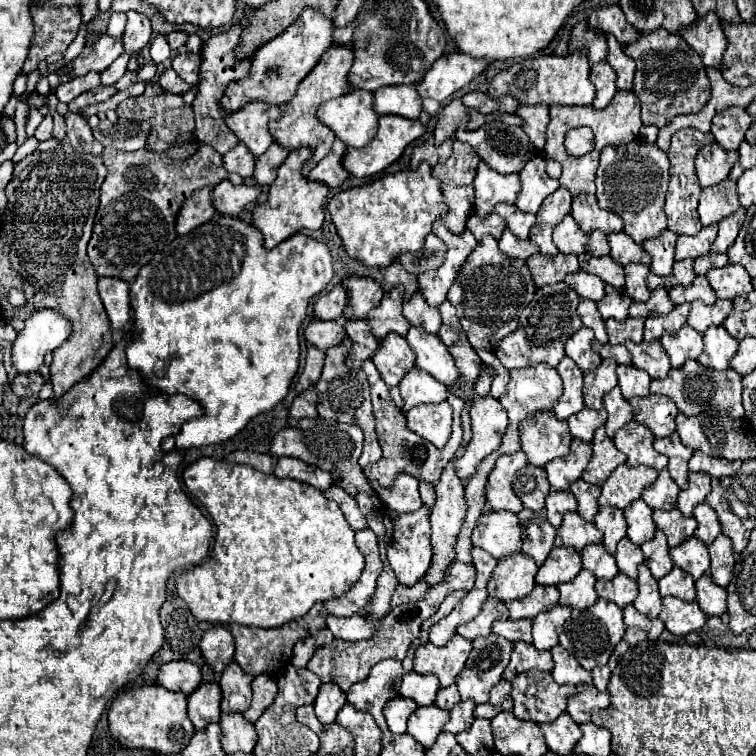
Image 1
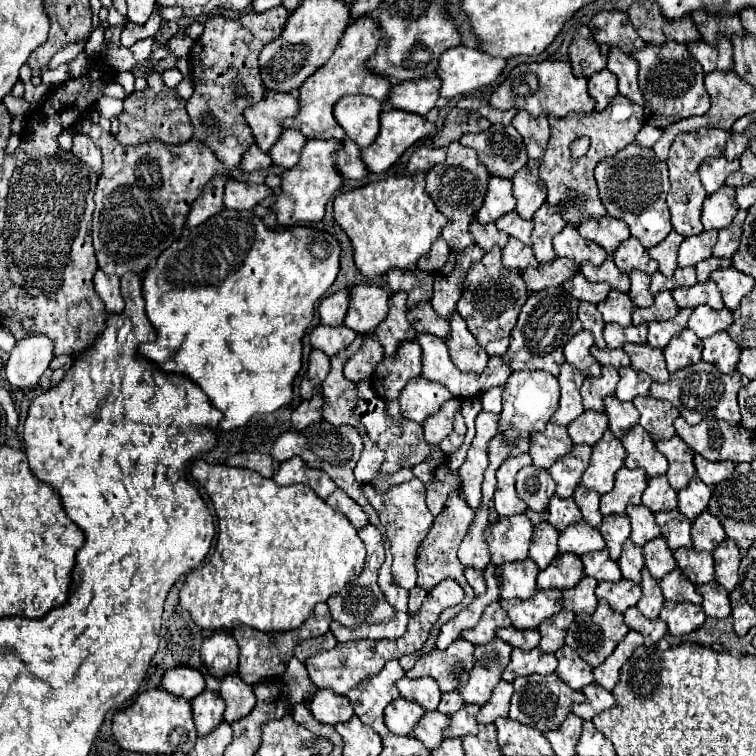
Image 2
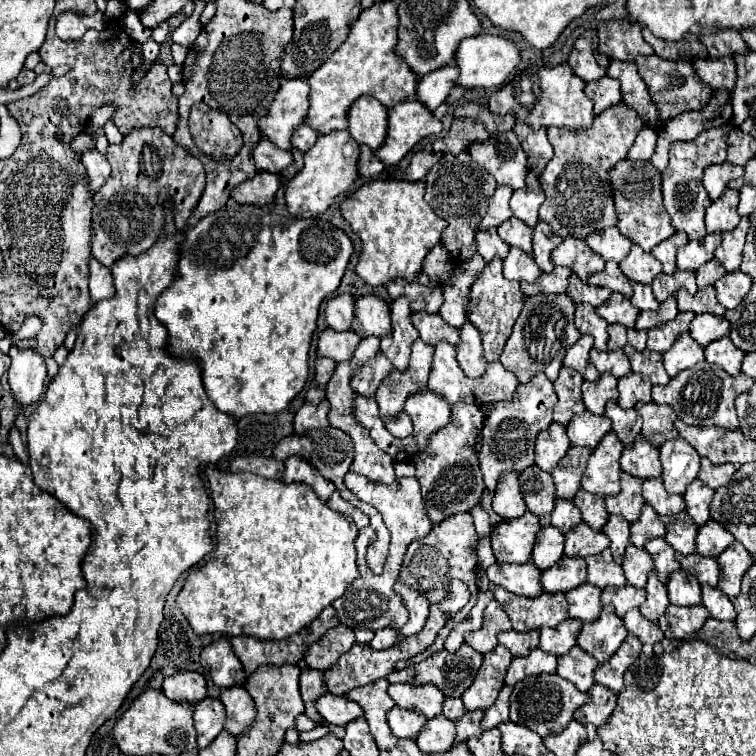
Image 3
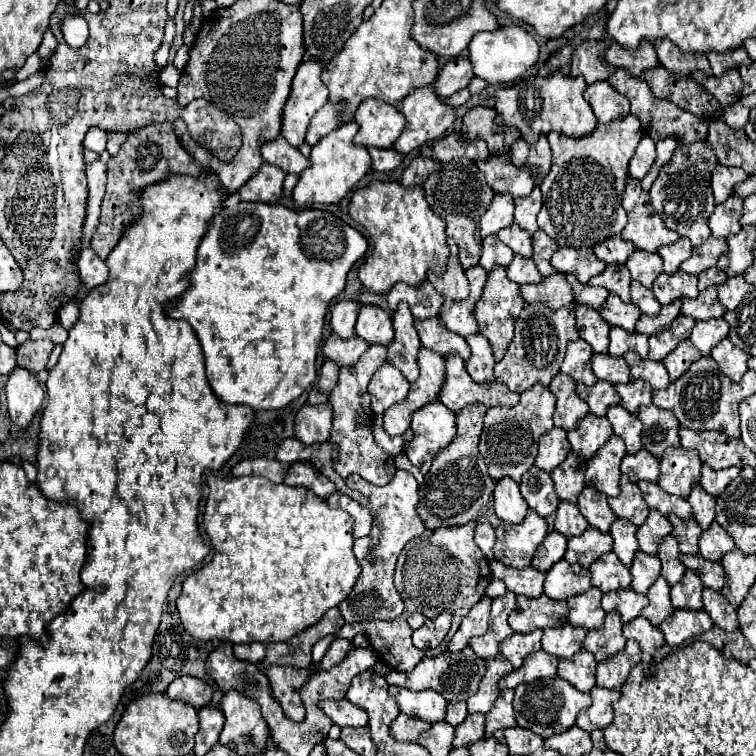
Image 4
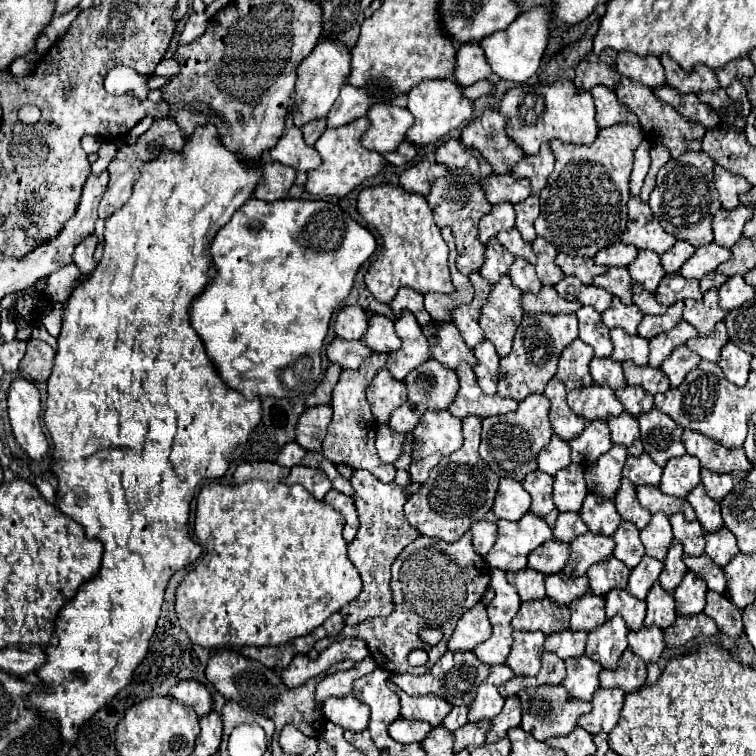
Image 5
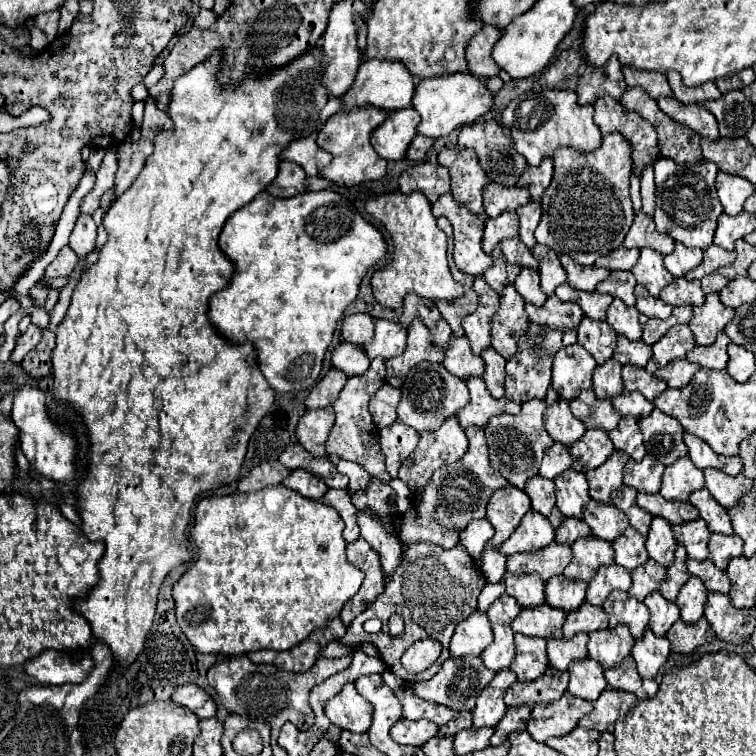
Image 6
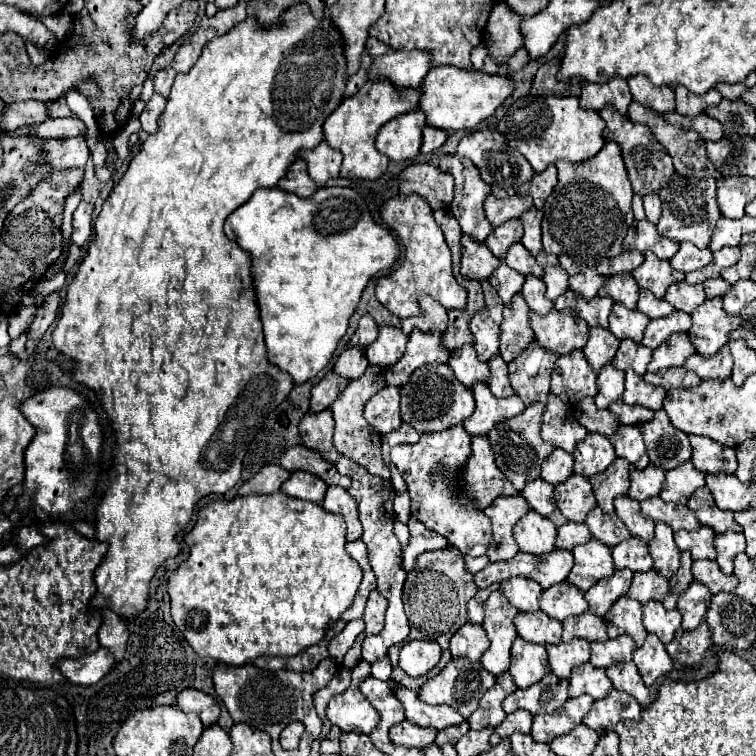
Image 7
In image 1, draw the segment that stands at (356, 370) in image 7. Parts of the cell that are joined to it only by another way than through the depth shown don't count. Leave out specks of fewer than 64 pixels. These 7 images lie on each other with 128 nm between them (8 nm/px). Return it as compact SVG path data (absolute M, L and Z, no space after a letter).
M314 318L306 326L304 336L312 346L316 346L320 350L328 350L336 344L342 344L342 340L346 338L346 332L342 328L342 322L338 322L338 320L336 322L324 322L324 320Z

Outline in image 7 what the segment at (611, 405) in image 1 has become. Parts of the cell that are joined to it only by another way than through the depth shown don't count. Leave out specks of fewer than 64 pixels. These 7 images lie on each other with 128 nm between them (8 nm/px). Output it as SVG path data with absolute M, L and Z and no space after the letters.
M618 426L618 430L610 436L616 456L628 460L630 464L634 464L636 468L646 468L648 466L648 454L644 448L644 440L642 434L638 430L638 426Z

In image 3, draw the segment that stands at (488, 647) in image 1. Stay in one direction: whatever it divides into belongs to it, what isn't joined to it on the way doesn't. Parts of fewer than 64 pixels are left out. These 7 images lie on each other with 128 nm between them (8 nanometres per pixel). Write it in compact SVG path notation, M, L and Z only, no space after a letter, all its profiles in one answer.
M500 644L492 652L484 654L484 662L472 686L462 694L462 702L468 710L486 710L494 704L500 688L504 686L504 672L510 666L510 660L512 654Z

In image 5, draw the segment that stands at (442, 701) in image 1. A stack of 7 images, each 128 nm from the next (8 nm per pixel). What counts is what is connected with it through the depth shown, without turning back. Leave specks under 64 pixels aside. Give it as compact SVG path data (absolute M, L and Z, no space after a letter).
M454 706L452 712L444 718L442 726L448 728L450 732L454 732L454 730L458 730L460 726L468 724L468 718L466 718L466 716L468 716L468 708L466 708L466 706Z

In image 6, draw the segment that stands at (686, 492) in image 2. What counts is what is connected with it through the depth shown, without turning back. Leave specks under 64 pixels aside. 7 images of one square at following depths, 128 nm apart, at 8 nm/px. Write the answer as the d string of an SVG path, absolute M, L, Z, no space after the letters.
M700 488L690 494L690 502L698 508L700 518L708 524L710 532L720 532L720 534L732 534L732 524L728 520L726 508L720 508L716 500L712 500L708 488Z

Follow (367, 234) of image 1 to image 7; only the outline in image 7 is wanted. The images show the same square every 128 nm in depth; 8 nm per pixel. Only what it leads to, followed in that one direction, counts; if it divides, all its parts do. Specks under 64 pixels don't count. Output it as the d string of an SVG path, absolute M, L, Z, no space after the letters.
M418 194L394 196L380 206L380 216L382 216L384 224L390 226L390 230L394 230L398 234L398 238L404 246L404 262L394 272L390 272L388 276L382 276L378 280L378 284L376 284L378 302L400 318L420 314L420 306L418 306L420 296L430 296L448 310L464 308L466 292L452 276L450 250L444 242L444 234L442 234L440 226L434 222L430 204Z

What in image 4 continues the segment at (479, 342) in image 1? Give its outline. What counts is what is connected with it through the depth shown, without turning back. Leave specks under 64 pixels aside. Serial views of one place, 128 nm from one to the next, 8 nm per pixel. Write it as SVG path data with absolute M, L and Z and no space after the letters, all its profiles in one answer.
M494 266L488 272L488 280L486 280L486 286L484 286L482 296L476 302L474 318L478 322L478 332L490 340L490 346L492 346L492 352L494 352L494 360L496 362L502 360L502 356L506 354L506 348L508 348L508 344L512 340L514 322L520 316L522 306L524 306L524 300L520 300L520 298L522 298L520 296L520 286L508 280L506 270L502 266Z

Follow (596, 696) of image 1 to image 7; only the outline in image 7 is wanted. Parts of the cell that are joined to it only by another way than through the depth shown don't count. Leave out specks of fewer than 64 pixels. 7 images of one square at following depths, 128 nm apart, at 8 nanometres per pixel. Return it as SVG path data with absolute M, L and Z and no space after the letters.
M612 690L610 694L606 694L604 698L600 698L592 704L592 708L584 716L582 724L596 730L598 734L604 734L604 732L612 732L616 722L620 722L620 720L626 720L626 718L640 720L640 712L642 712L642 708L636 702L636 698L632 698L626 692Z

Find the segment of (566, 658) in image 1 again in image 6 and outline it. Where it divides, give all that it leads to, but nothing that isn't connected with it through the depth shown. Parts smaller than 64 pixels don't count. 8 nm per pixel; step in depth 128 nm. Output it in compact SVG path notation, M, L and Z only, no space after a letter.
M592 658L574 662L568 668L568 672L570 672L568 692L578 698L584 698L588 702L594 702L602 694L602 690L608 686L604 680L602 666Z

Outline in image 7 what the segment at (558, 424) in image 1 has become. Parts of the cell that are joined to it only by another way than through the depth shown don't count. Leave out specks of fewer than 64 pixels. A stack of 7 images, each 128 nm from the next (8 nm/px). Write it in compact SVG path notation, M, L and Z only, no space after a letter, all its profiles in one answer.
M554 448L554 452L542 464L542 478L556 486L562 480L568 480L568 476L572 476L572 464L572 454Z

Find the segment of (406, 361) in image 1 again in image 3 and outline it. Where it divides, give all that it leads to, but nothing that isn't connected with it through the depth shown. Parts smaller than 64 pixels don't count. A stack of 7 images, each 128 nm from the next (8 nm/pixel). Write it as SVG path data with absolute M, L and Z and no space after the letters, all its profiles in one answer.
M420 338L412 344L412 354L408 368L404 372L394 370L376 390L376 402L380 400L380 416L396 416L404 410L404 400L426 386L432 368L432 346L424 344Z

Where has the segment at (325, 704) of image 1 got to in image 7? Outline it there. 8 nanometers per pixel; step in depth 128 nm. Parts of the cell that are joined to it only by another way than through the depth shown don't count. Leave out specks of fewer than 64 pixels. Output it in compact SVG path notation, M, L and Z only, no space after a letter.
M360 660L360 664L352 670L350 688L338 696L334 696L328 704L328 720L338 726L342 732L360 732L370 734L378 724L378 712L368 704L368 700L360 694L360 682L370 676L370 664Z

